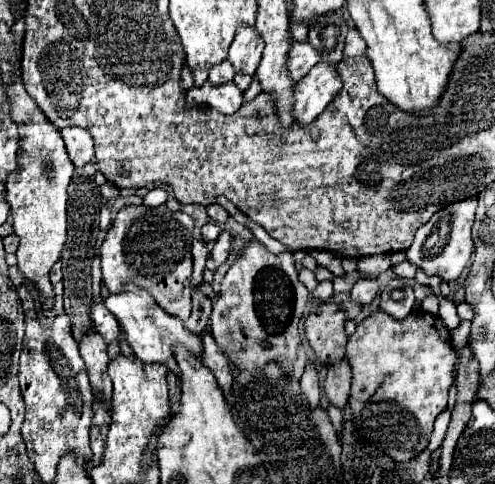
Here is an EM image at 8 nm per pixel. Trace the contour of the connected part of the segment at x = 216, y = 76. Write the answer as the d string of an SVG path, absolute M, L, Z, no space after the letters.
M222 61L222 63L218 63L218 65L214 65L214 67L210 69L208 81L210 81L212 85L222 85L222 83L232 81L232 77L234 77L232 65L230 65L228 61Z

